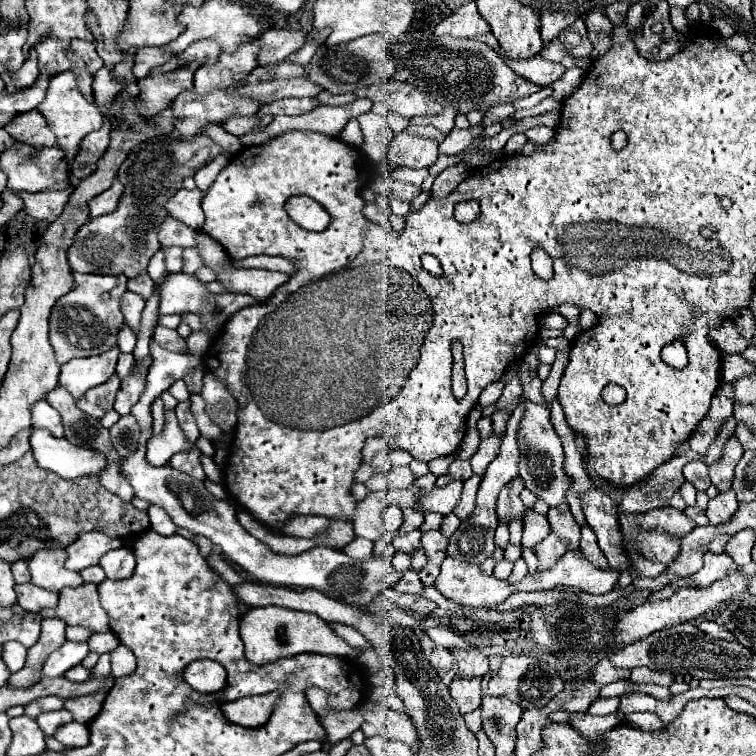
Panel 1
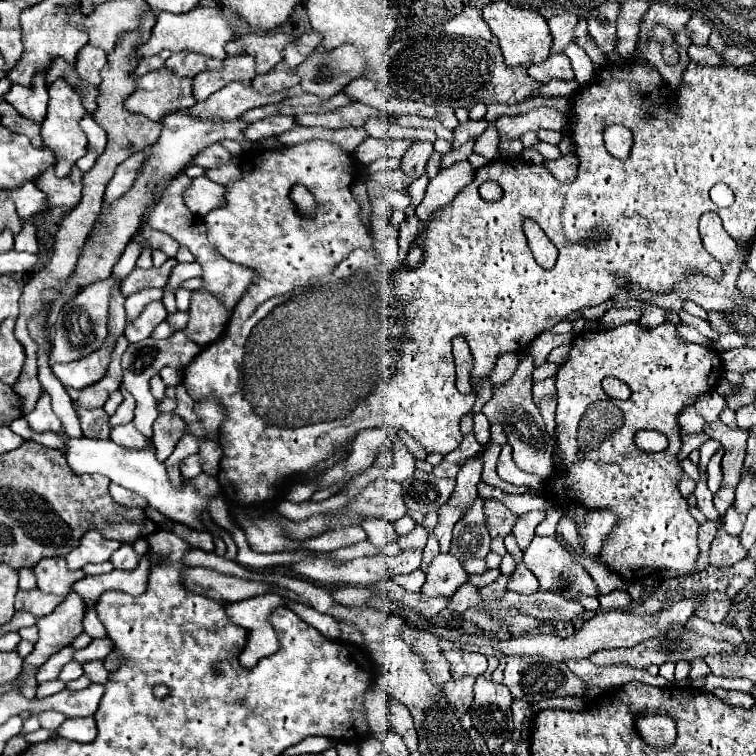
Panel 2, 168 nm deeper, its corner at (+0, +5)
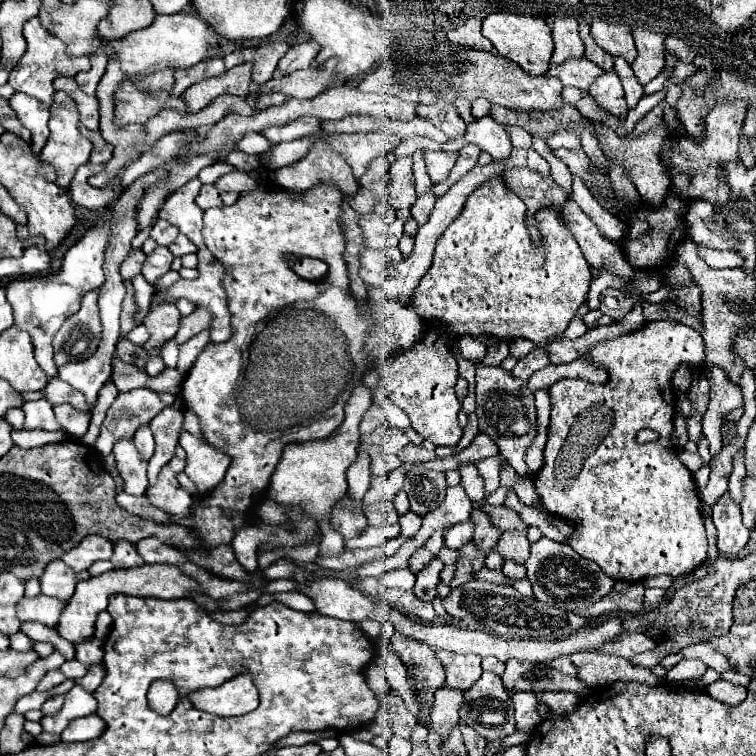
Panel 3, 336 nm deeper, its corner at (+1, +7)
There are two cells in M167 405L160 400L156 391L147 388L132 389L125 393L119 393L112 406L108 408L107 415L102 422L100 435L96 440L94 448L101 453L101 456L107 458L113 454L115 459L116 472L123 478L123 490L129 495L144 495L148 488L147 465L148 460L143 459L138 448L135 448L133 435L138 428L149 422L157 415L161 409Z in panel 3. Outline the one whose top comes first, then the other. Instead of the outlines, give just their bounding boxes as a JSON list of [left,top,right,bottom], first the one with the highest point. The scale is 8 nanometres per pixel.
[[94,388,167,458],[113,438,148,495]]

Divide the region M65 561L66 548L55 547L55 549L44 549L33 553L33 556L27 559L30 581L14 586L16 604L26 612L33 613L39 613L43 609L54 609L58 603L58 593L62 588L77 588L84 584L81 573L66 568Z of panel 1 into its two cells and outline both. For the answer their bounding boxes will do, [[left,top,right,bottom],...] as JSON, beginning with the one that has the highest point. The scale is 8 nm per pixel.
[[27,548,84,593],[14,581,58,613]]

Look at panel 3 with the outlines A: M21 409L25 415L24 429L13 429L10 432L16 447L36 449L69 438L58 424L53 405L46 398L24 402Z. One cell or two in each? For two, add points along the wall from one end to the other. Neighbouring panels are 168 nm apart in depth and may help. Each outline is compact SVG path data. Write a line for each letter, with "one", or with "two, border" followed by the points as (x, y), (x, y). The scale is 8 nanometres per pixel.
A: two, border (24, 428), (43, 430), (62, 431)

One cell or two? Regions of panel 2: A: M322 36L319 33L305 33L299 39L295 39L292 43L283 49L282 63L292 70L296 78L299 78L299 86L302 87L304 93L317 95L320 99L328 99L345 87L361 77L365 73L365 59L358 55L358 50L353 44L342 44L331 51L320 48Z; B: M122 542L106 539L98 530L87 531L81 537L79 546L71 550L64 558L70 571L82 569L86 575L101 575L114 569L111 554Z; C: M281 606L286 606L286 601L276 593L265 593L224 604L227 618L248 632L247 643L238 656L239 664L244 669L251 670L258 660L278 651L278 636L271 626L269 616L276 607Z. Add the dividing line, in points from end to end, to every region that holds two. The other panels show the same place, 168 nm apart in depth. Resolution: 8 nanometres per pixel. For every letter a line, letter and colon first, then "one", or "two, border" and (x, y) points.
A: two, border (320, 48), (316, 49), (292, 70)
B: two, border (109, 560), (88, 563), (82, 568)
C: one

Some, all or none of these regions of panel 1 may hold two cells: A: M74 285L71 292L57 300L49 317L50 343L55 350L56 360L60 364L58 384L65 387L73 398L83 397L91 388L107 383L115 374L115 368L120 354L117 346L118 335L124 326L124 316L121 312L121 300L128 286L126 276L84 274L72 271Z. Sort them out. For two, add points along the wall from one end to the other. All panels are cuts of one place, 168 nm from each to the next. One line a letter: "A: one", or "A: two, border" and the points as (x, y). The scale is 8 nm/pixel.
A: two, border (116, 346), (98, 354), (72, 358), (60, 365)

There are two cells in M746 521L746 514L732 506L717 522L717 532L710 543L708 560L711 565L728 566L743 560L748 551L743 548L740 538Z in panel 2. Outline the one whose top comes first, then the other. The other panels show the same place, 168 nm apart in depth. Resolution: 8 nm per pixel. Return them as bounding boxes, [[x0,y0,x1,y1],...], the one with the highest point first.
[[721,506,746,535],[708,518,748,566]]

